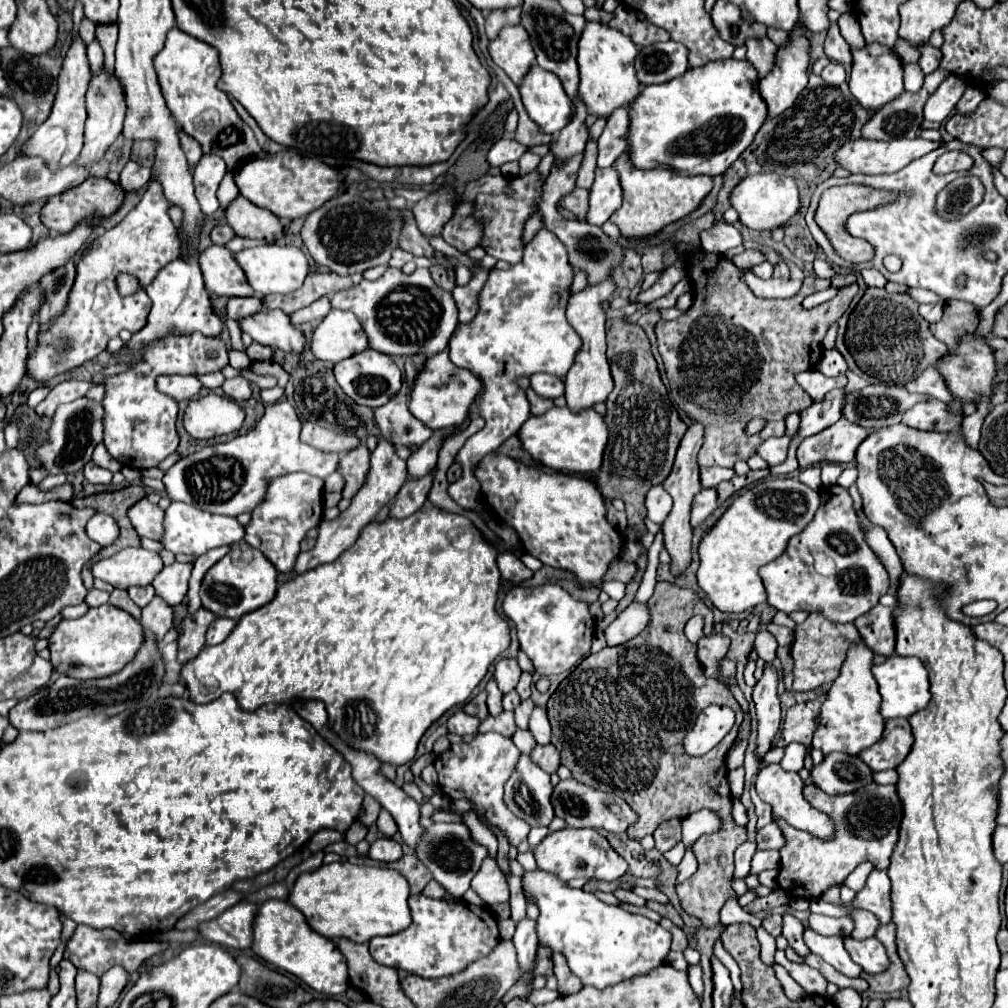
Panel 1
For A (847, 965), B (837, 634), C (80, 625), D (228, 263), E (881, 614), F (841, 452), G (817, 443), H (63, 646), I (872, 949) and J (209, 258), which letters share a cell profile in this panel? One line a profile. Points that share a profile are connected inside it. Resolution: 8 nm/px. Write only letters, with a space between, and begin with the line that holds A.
A
B
C H
D J
E
F G
I

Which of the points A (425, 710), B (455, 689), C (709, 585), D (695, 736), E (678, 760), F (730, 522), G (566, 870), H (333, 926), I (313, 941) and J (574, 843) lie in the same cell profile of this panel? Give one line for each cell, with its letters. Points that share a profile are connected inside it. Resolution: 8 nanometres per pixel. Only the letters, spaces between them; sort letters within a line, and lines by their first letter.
A B
C F
D
E
G J
H
I

